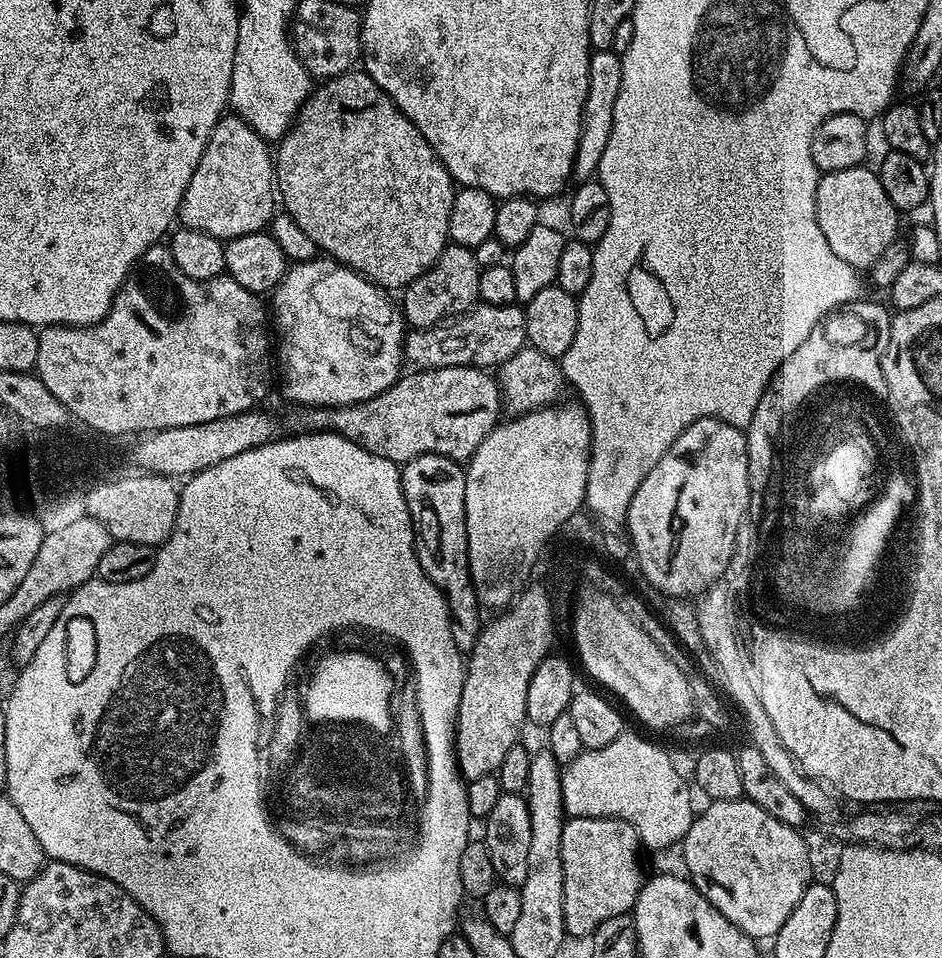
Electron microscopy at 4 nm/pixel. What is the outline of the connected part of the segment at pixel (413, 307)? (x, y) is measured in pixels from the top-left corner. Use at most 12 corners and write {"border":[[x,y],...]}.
{"border":[[450,242],[403,289],[413,329],[463,316],[480,300],[473,249]]}

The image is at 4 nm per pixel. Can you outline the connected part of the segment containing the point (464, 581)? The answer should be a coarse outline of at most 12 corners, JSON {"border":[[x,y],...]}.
{"border":[[401,467],[420,565],[471,653],[484,622],[470,578],[465,469]]}

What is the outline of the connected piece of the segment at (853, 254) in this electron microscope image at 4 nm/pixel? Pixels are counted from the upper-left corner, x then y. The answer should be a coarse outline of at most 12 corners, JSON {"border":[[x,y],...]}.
{"border":[[868,166],[823,173],[830,250],[871,269],[901,219]]}

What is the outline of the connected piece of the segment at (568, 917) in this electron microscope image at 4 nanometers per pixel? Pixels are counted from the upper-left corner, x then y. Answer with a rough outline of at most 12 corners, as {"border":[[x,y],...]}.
{"border":[[609,816],[565,819],[564,930],[631,913],[640,836]]}

